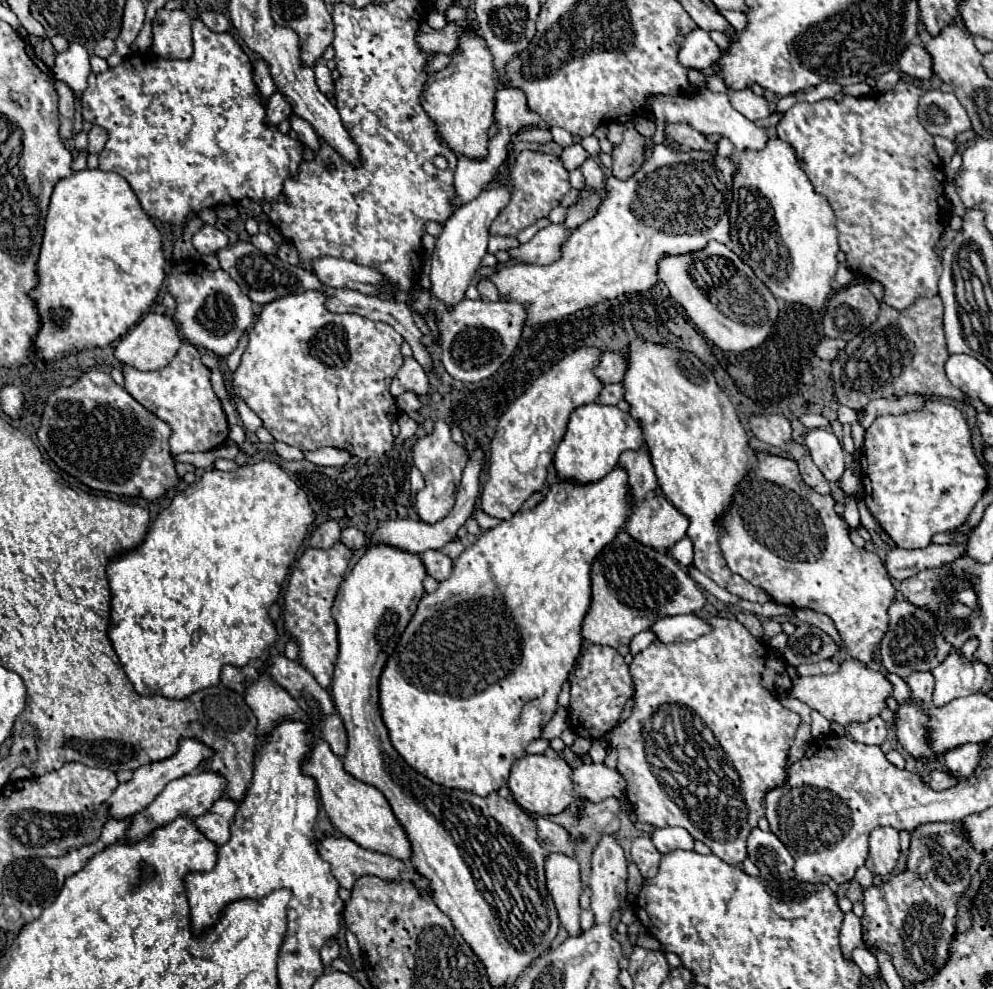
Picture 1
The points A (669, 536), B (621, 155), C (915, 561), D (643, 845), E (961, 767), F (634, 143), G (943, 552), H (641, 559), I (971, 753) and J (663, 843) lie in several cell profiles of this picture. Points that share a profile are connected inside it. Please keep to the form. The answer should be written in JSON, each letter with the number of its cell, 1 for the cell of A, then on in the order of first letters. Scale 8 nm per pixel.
{"A":1,"B":2,"C":3,"D":4,"E":5,"F":2,"G":3,"H":6,"I":5,"J":7}

